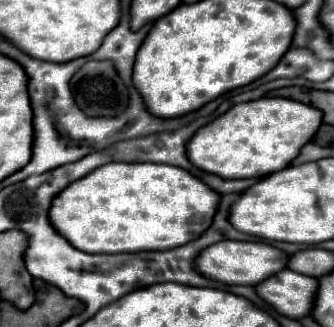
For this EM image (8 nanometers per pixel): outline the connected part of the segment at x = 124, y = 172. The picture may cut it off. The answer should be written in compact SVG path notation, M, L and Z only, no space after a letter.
M110 163L62 189L62 193L58 193L52 201L50 223L58 233L66 235L76 249L86 253L164 251L200 237L210 227L218 201L218 193L186 169L160 163Z

